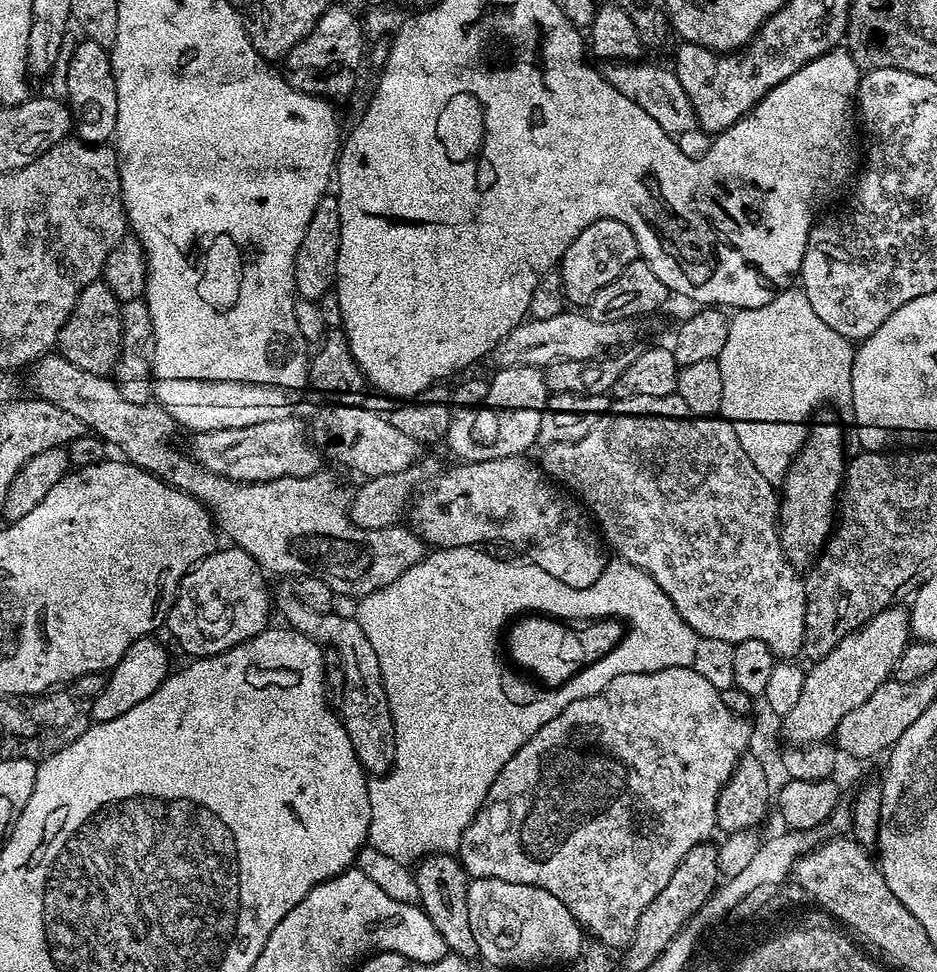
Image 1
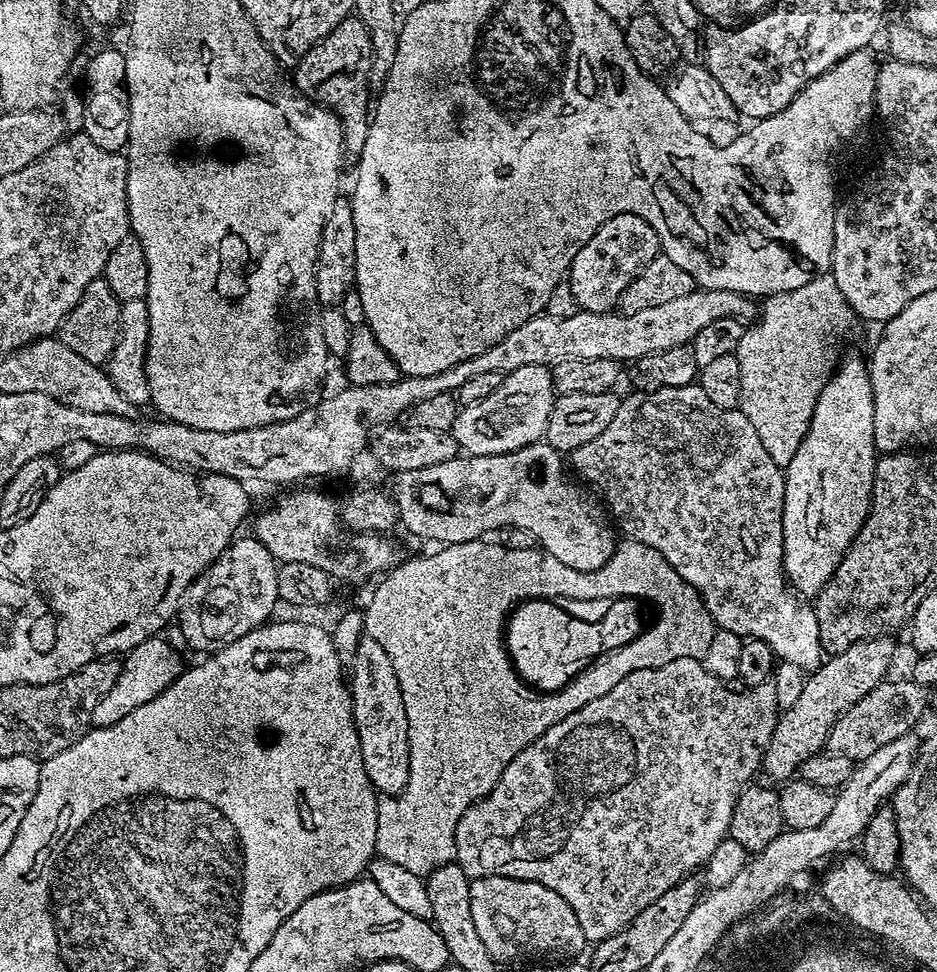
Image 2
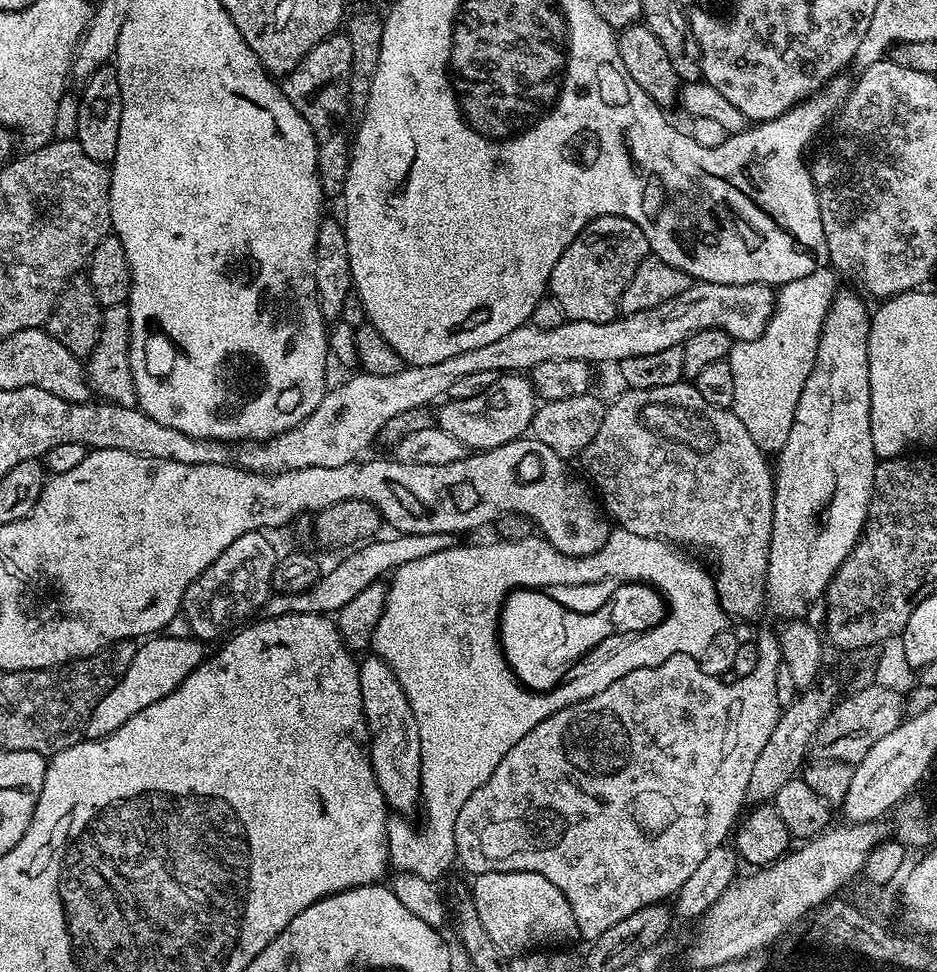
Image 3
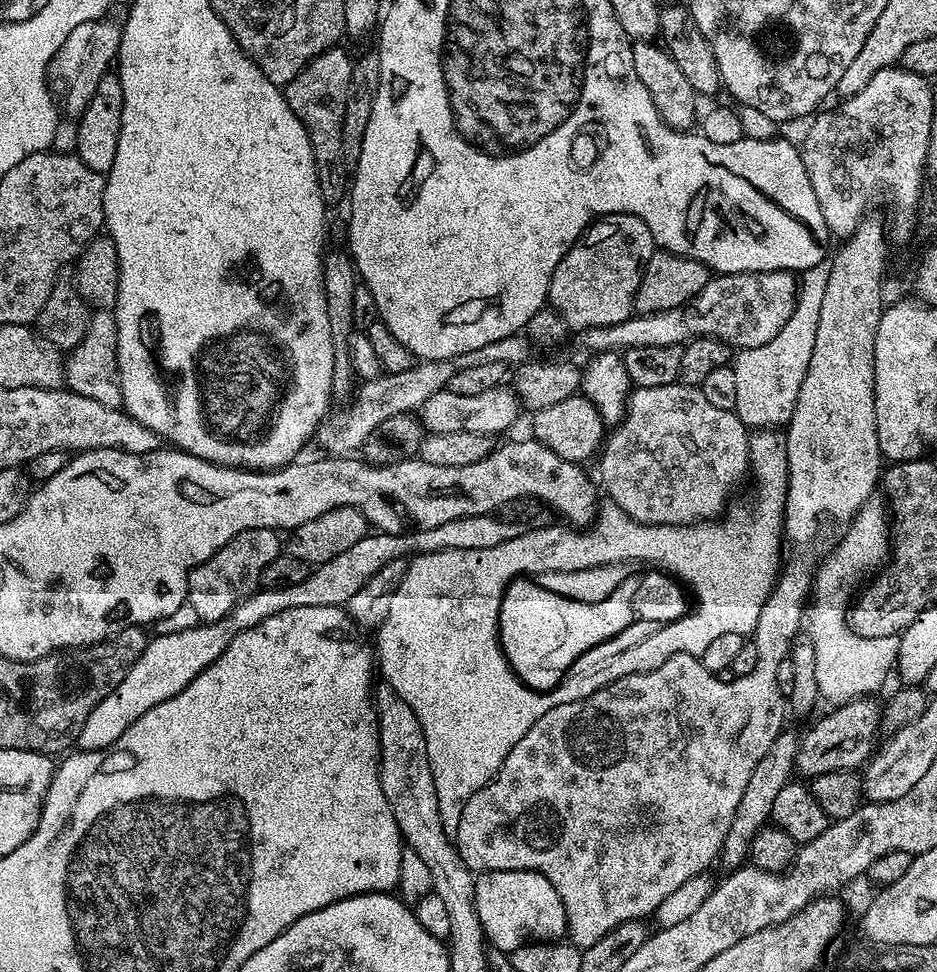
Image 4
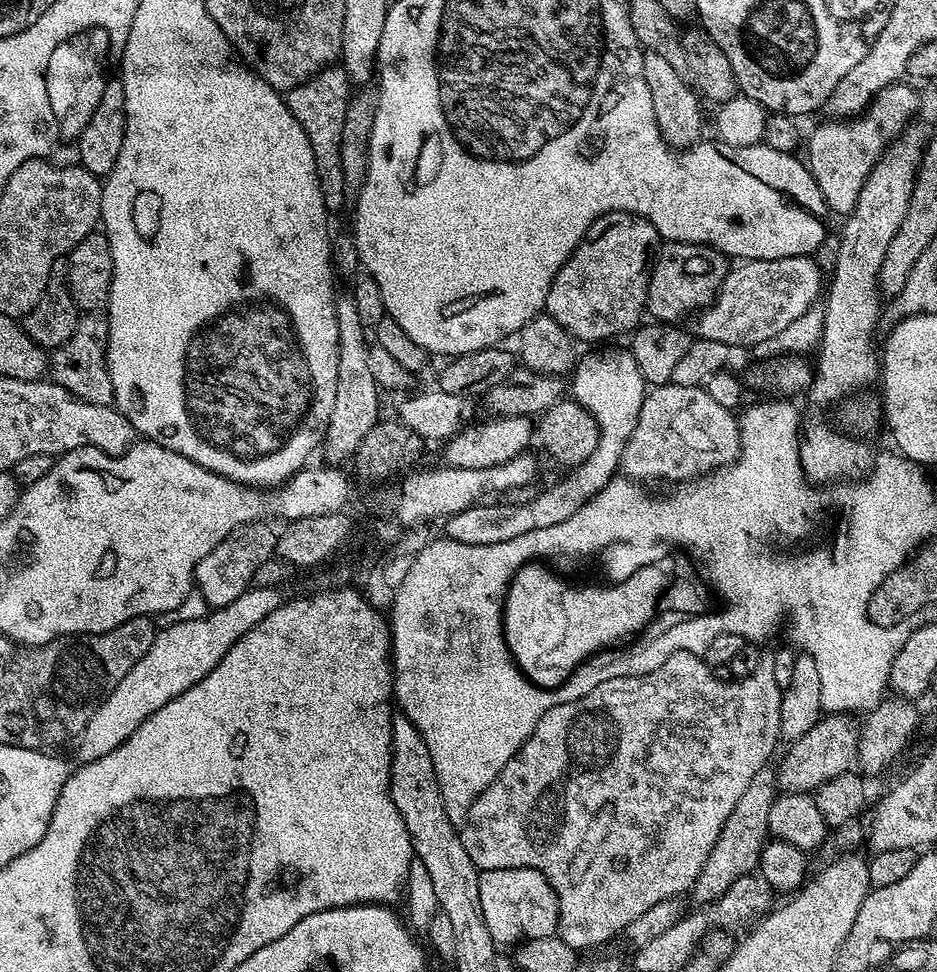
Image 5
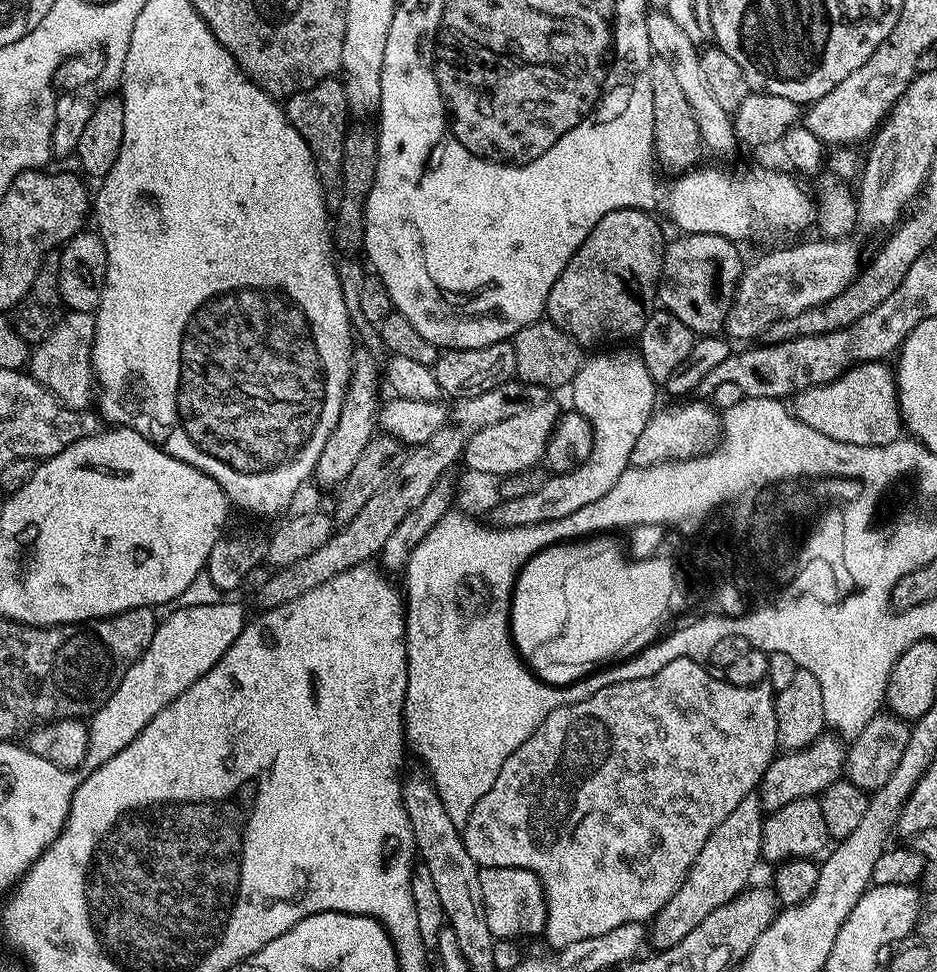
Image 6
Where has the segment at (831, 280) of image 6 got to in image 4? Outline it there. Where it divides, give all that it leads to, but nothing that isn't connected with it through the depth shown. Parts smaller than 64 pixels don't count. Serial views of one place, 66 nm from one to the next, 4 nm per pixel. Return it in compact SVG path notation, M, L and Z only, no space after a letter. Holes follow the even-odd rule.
M743 272L722 276L713 275L706 287L693 300L688 300L682 306L674 306L670 310L655 312L649 316L633 315L631 320L623 320L614 326L583 329L584 344L589 353L620 352L625 348L636 346L664 346L670 344L685 345L690 340L697 340L700 336L710 336L725 340L733 349L753 348L762 346L762 342L770 342L786 322L790 322L790 314L794 314L796 297L798 295L798 280L790 272Z

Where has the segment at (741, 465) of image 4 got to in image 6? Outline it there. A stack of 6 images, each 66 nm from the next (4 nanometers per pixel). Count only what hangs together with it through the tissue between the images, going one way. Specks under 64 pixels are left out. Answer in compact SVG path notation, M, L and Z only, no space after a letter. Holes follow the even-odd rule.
M672 402L665 412L653 412L650 422L646 422L646 430L642 430L642 438L638 438L635 455L635 459L641 465L688 460L691 456L706 456L720 443L722 420L714 411L713 405L708 402L684 403L688 402Z

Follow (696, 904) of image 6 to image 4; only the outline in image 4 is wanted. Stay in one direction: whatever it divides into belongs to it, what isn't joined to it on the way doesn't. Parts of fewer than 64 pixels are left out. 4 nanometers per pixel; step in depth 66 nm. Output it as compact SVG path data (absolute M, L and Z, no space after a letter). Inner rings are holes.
M785 730L778 738L774 738L774 746L762 754L762 762L754 766L754 774L750 774L750 782L746 782L746 790L742 793L742 802L738 802L738 810L734 810L734 818L730 822L730 830L726 830L724 845L718 857L725 869L735 870L748 860L748 851L754 842L754 834L758 834L771 821L774 810L774 798L793 779L796 766L796 754L800 750L797 733Z

